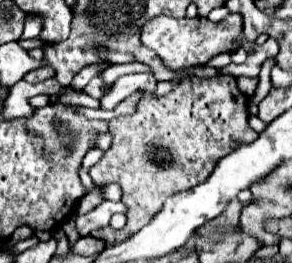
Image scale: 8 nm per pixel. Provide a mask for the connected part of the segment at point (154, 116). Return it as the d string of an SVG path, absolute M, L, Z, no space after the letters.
M215 75L211 79L185 77L163 97L145 93L135 115L111 119L111 149L91 169L91 177L95 185L121 185L121 201L127 205L127 225L119 231L111 227L97 229L91 237L111 245L131 237L159 213L167 197L203 183L211 175L211 169L215 169L215 161L233 151L233 141L255 141L259 133L249 127L247 101L249 99L237 89L237 81L231 75Z

